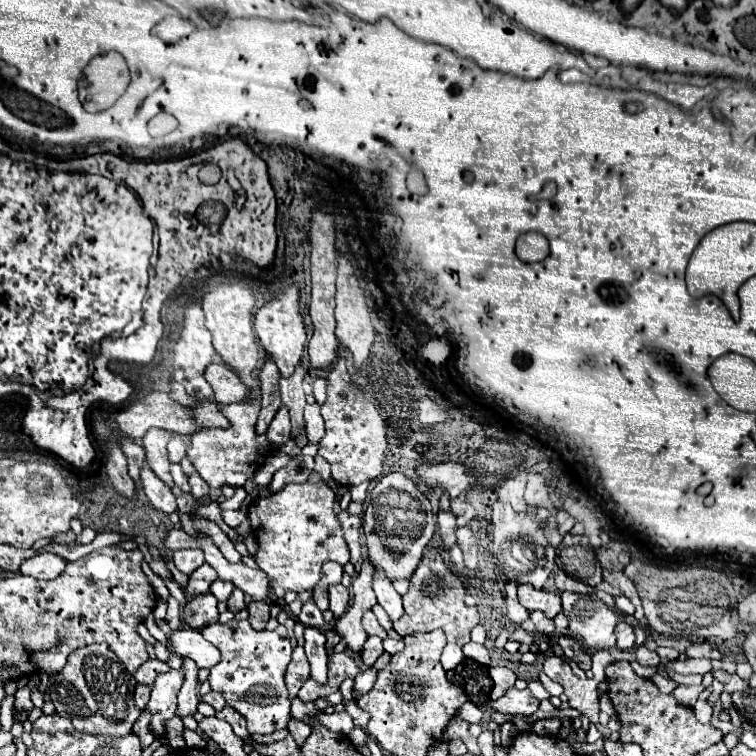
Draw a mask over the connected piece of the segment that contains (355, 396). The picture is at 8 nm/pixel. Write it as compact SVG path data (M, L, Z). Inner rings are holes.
M338 359L334 369L328 373L326 391L328 397L322 405L326 435L318 443L318 453L324 455L324 459L332 465L332 479L344 487L376 479L382 473L382 461L386 453L384 421L368 397L352 383L344 359Z

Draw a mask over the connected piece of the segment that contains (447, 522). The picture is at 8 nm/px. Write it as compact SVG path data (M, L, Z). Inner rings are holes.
M450 511L438 513L438 533L446 549L450 549L456 543L456 517Z

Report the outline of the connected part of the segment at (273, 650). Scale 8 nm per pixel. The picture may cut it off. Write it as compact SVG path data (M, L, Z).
M232 619L230 623L222 625L222 623L210 623L200 631L214 647L218 647L222 659L218 665L214 665L210 669L208 675L208 683L212 685L212 691L218 691L224 695L226 703L230 707L234 707L238 713L244 715L244 719L248 721L248 733L274 733L282 727L288 725L290 721L290 699L288 699L288 691L284 685L284 671L290 663L292 657L292 647L290 647L290 637L284 625L278 625L276 631L256 631L250 627L248 621L236 621Z

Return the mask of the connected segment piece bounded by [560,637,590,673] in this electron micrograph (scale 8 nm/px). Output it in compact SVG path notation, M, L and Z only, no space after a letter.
M562 637L562 639L560 639L560 647L562 647L566 659L576 661L578 667L580 667L582 671L586 671L586 673L590 671L590 655L588 655L578 643L570 641L570 637Z

